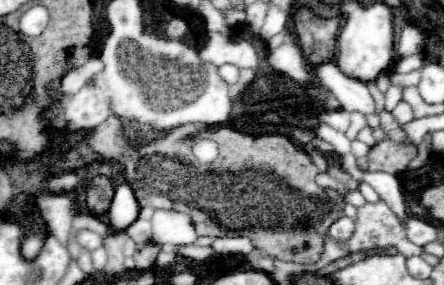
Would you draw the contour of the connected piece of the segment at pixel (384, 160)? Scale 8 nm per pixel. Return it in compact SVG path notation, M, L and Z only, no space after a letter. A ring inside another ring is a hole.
M386 139L370 149L368 165L370 165L370 169L384 169L384 171L400 173L408 167L410 159L414 159L414 157L394 157L394 141Z

